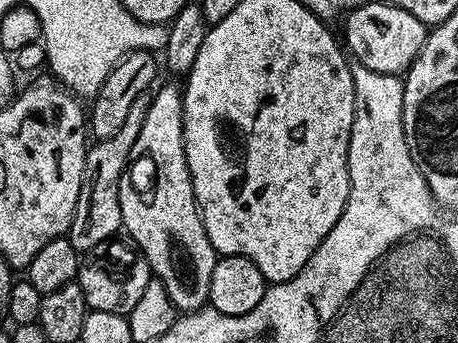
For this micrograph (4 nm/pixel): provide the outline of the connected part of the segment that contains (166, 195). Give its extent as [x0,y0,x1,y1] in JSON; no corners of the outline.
[120,84,218,314]

